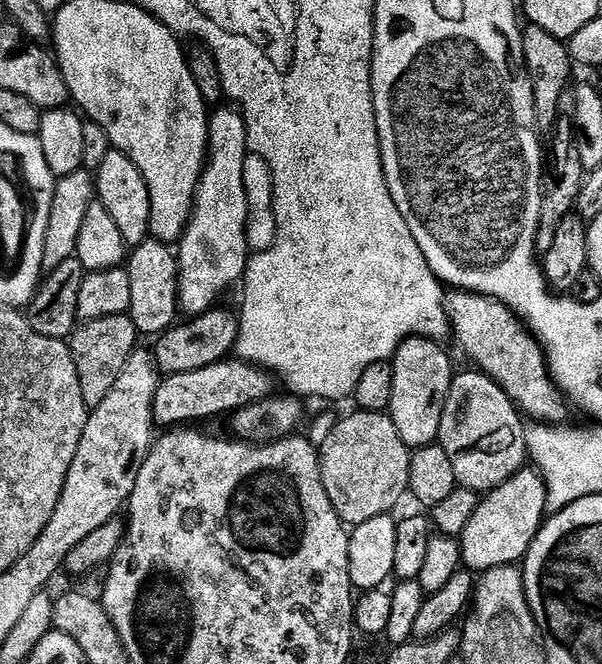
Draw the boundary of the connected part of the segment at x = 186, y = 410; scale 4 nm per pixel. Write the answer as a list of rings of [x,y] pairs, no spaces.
[[[239,358],[220,360],[216,364],[202,366],[202,370],[165,375],[156,391],[152,418],[159,427],[161,424],[161,429],[171,430],[177,426],[195,425],[195,420],[208,420],[223,412],[235,414],[239,408],[273,395],[276,383],[278,382],[273,373]]]

